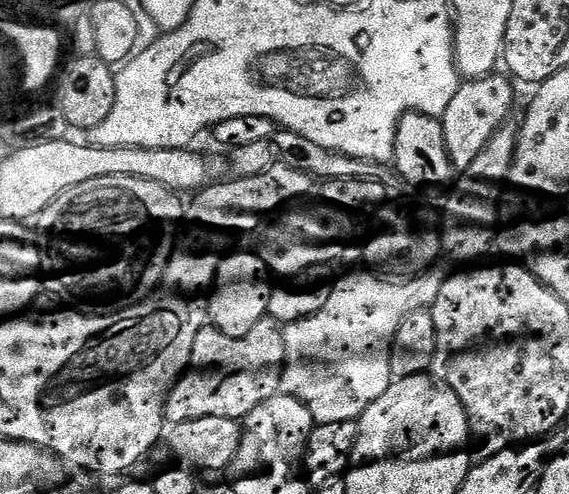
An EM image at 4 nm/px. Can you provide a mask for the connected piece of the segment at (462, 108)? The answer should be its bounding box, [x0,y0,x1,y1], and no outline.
[442,72,515,172]

